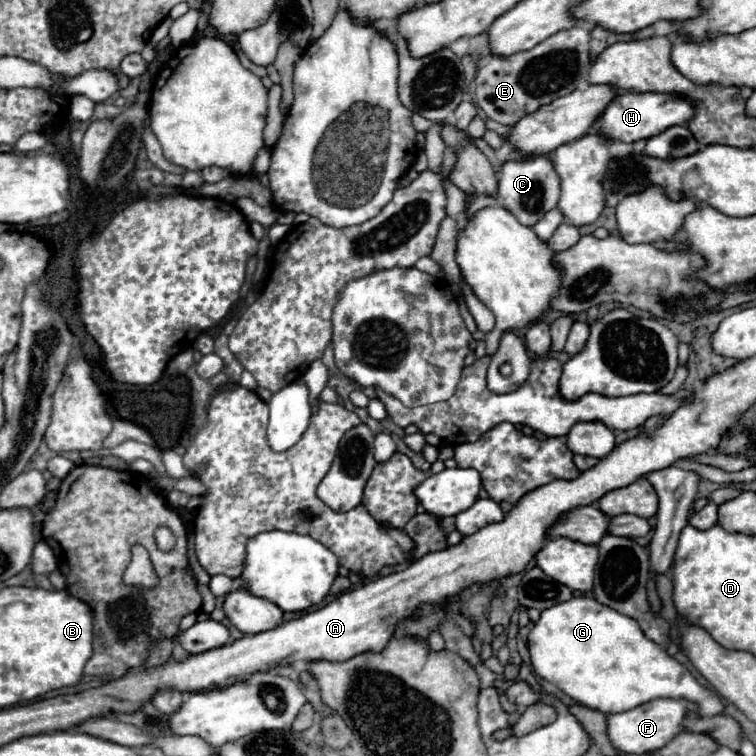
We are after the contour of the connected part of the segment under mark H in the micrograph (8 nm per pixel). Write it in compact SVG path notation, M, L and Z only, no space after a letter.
M619 93L605 109L605 113L595 123L593 131L603 133L607 139L633 143L637 139L649 139L659 135L663 129L673 125L683 125L691 119L691 101L683 101L683 97L675 97L669 93Z

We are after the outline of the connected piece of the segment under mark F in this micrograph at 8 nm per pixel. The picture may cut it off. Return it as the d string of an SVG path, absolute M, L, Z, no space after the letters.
M655 699L655 701L643 703L635 709L629 709L629 711L609 713L605 717L607 737L609 737L611 745L623 753L635 753L635 755L651 753L651 751L667 745L675 735L679 735L683 731L683 719L691 709L693 709L693 703L683 701L683 699L679 699L679 701Z

